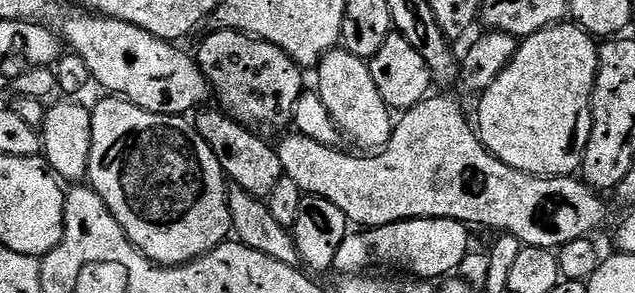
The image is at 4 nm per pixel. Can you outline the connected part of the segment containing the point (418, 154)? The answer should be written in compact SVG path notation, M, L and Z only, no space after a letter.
M430 94L422 103L417 103L414 107L404 112L393 124L393 136L389 138L389 144L373 153L357 153L361 155L348 155L341 151L340 146L328 147L319 145L319 141L311 141L311 137L290 133L282 137L275 143L275 150L283 175L295 181L301 190L302 196L314 195L323 197L331 201L331 205L339 205L343 213L348 217L350 224L356 225L361 229L368 229L377 226L391 225L393 222L401 222L404 219L435 219L451 218L466 225L478 223L481 227L494 227L494 232L514 235L518 241L527 247L547 247L550 249L560 249L564 243L570 243L576 239L584 239L592 236L592 231L597 231L605 223L605 203L600 194L594 191L588 183L577 177L542 177L539 175L528 175L525 171L517 171L514 167L509 167L503 161L499 161L482 145L480 134L475 130L474 124L465 116L465 111L461 108L461 103L457 99L452 99L449 95Z

